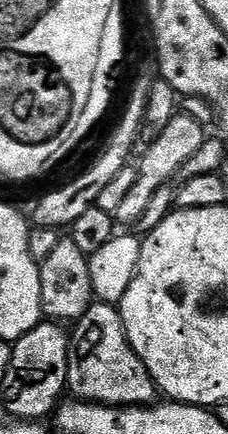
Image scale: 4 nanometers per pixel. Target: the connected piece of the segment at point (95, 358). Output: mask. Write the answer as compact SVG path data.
M91 304L73 328L69 333L70 353L66 375L66 386L73 399L84 400L87 404L103 404L106 408L136 408L155 403L154 379L148 374L136 350L132 350L124 330L122 313L115 305Z

